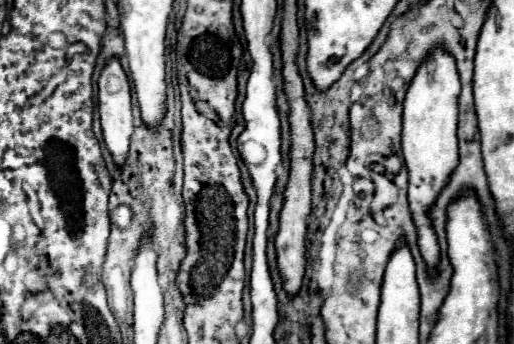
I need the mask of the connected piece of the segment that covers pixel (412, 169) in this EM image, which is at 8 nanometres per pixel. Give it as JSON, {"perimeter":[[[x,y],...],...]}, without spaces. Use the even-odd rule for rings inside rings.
{"perimeter":[[[435,48],[429,58],[419,66],[403,104],[403,138],[401,152],[405,166],[409,170],[409,210],[417,228],[417,244],[419,252],[427,264],[427,274],[437,278],[439,264],[439,242],[433,228],[433,220],[429,218],[429,210],[433,208],[437,196],[449,182],[451,172],[459,164],[459,148],[457,148],[457,98],[461,92],[459,74],[455,60],[443,50]]]}

